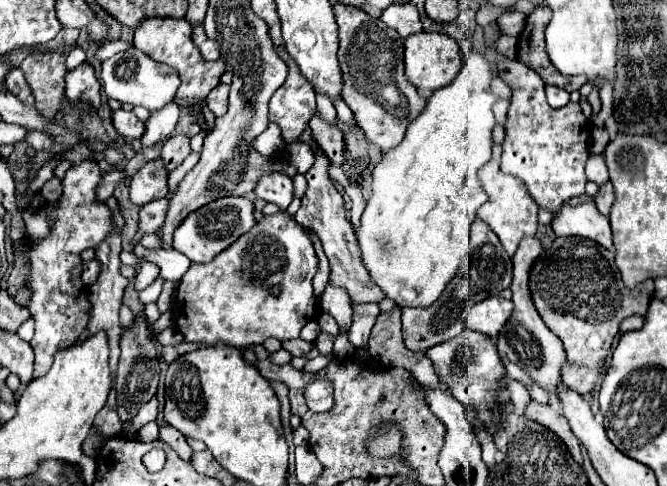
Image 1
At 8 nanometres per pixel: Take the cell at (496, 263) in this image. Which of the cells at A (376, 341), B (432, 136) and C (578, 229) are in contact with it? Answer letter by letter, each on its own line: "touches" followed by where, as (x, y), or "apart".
A: touches (402, 336)
B: touches (452, 277)
C: apart

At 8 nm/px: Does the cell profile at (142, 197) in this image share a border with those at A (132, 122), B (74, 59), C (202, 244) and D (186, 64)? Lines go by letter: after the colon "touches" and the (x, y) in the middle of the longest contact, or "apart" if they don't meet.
A: apart
B: apart
C: apart
D: apart

